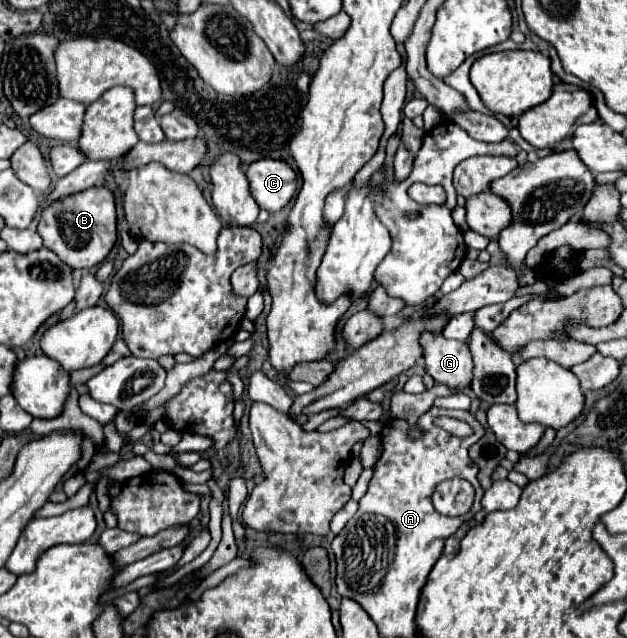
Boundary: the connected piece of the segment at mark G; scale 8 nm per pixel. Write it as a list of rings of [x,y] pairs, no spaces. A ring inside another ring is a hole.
[[[428,332],[422,334],[420,342],[424,348],[426,370],[434,382],[448,386],[452,394],[460,394],[464,388],[470,388],[474,364],[466,344]]]

